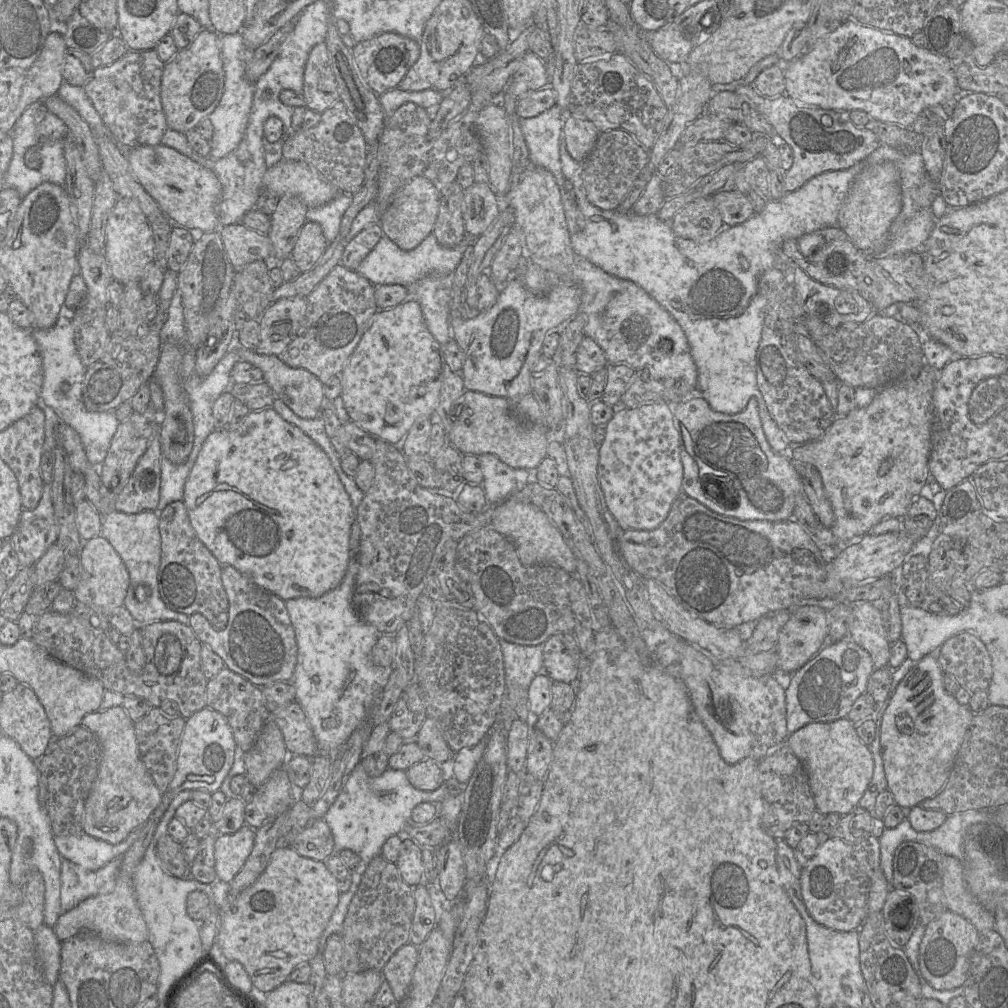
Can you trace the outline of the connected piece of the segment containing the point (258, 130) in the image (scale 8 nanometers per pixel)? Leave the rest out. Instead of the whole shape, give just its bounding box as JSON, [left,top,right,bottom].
[161,87,294,226]

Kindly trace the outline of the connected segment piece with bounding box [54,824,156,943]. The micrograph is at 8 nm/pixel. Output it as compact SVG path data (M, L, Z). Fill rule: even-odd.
M142 824L140 826L142 826L140 835L121 856L114 890L109 894L87 898L74 908L61 913L54 927L61 942L80 932L92 932L114 943L138 943L148 940L148 929L136 900L134 873L144 857L156 829L152 825Z

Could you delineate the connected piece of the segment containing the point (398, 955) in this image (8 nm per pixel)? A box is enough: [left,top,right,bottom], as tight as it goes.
[381,942,419,1002]

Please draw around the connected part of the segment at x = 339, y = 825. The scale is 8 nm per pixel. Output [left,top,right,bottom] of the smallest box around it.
[317,759,466,954]

